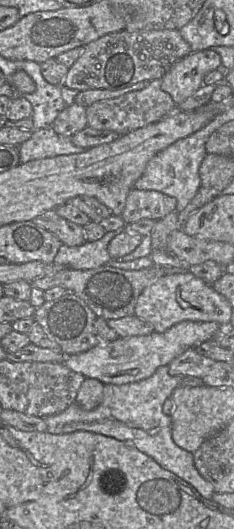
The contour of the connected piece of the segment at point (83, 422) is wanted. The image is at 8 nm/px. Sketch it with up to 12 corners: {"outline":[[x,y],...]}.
{"outline":[[168,366],[105,384],[102,402],[41,417],[51,434],[88,431],[135,446],[205,499],[214,487],[172,439]]}

